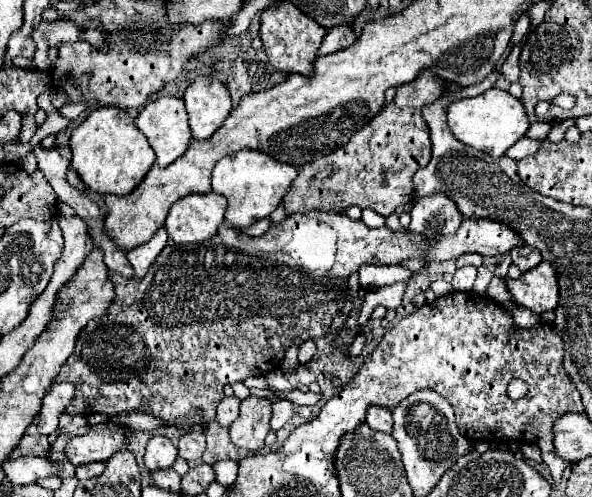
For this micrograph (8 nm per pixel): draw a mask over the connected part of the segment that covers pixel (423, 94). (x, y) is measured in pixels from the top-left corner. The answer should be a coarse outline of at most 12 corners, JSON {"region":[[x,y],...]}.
{"region":[[429,71],[299,169],[285,215],[411,203],[431,159]]}

